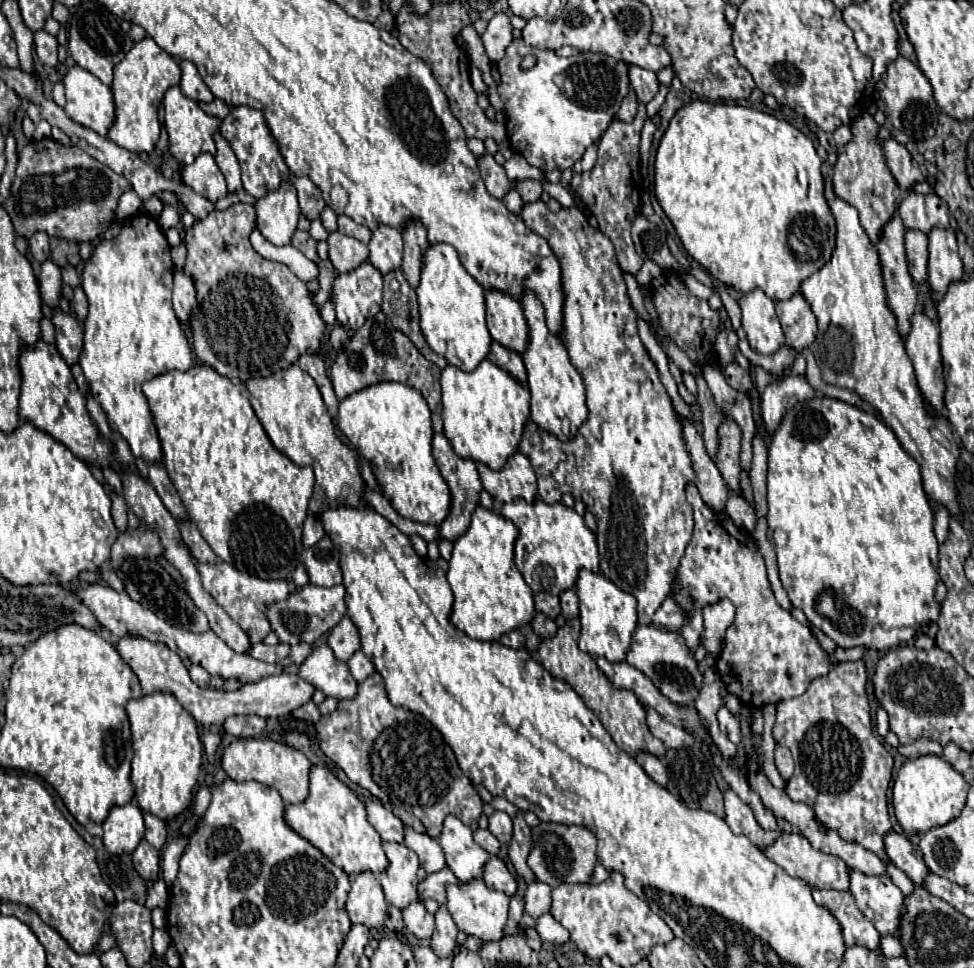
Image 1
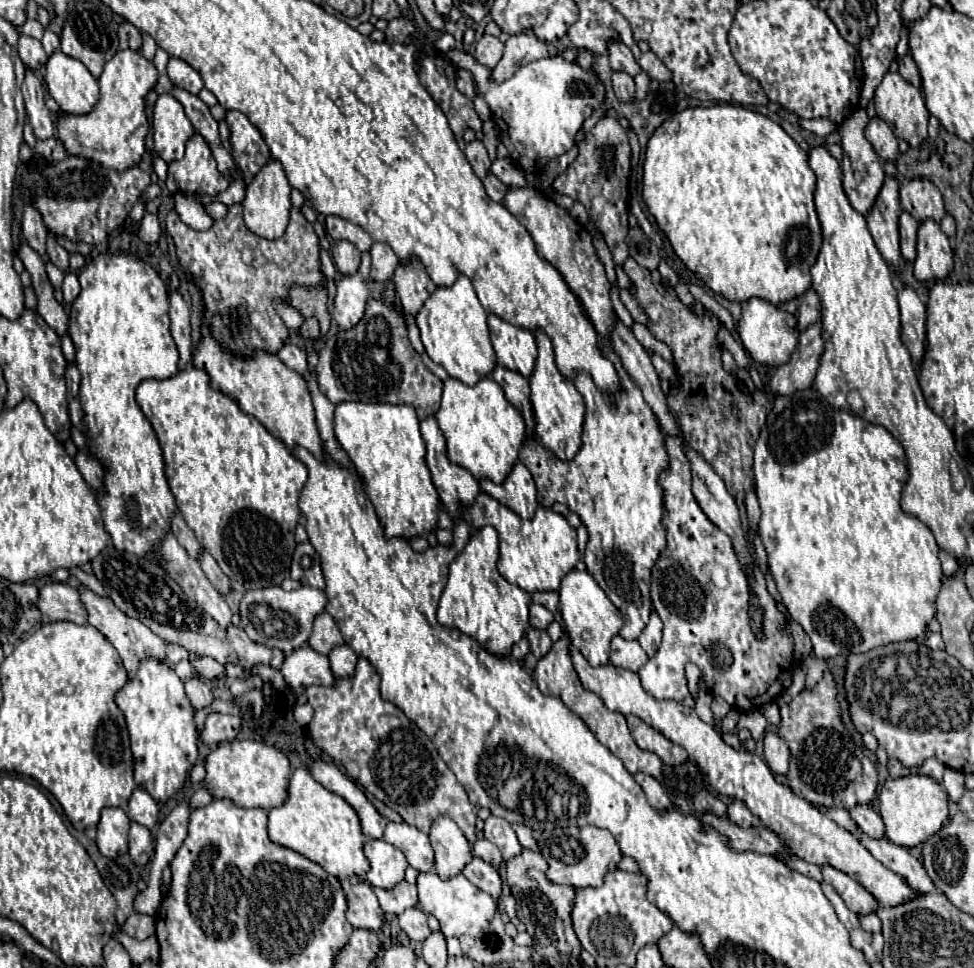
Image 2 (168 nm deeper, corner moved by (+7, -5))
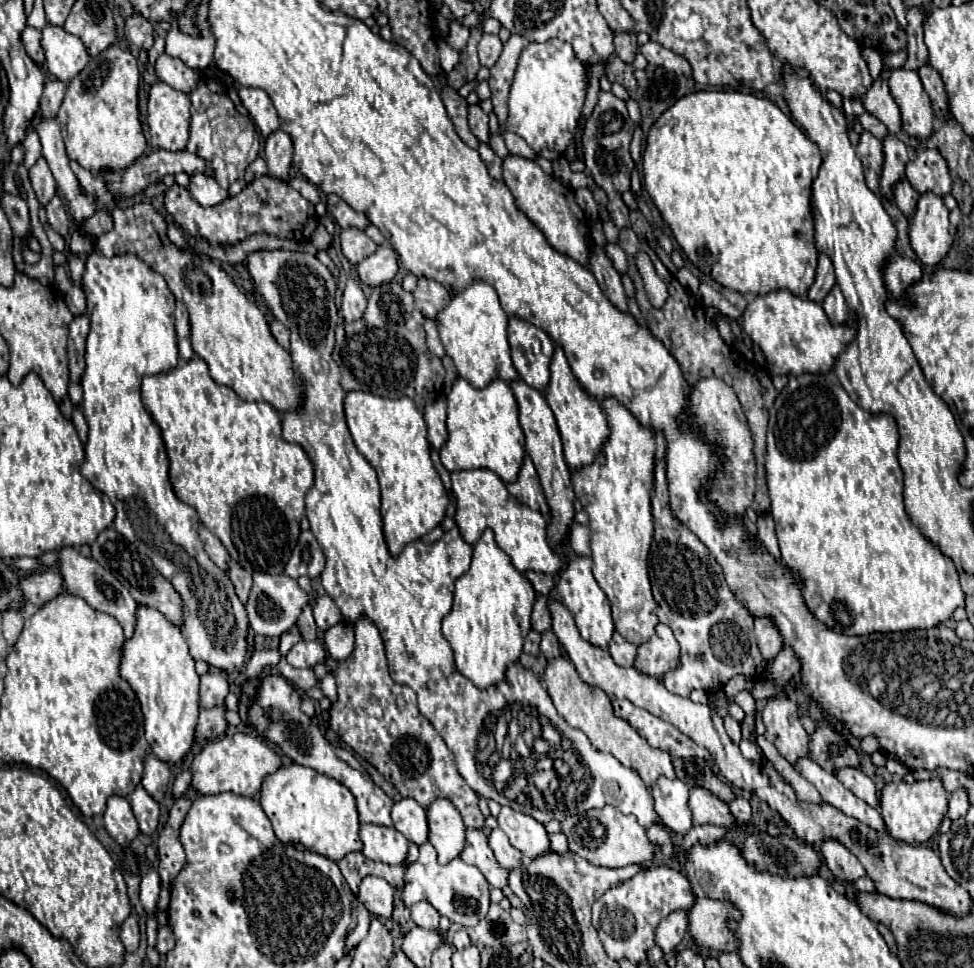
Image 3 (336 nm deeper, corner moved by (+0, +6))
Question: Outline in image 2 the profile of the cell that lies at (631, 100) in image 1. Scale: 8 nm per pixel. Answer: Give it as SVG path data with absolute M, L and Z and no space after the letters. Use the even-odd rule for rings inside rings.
M613 71L611 81L613 81L613 91L621 101L635 97L635 83L633 83L633 77L629 73Z

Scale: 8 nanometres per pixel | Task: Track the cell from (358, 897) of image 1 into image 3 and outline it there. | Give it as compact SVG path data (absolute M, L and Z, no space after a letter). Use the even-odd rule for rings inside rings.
M366 876L360 882L360 892L358 892L360 902L366 906L366 910L374 916L380 918L390 918L392 916L392 900L394 900L394 888L378 876Z

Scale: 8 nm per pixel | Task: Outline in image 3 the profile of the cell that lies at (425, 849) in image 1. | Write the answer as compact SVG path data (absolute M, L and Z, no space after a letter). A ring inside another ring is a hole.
M402 798L392 808L392 820L394 828L402 832L412 844L422 846L428 842L428 820L426 810L412 798Z

